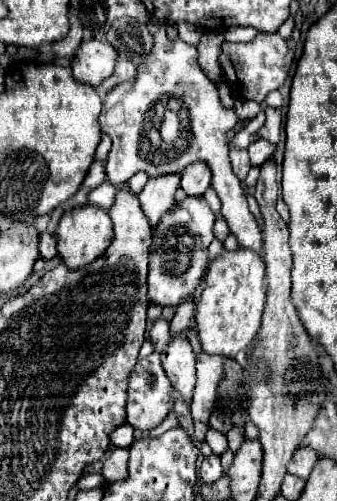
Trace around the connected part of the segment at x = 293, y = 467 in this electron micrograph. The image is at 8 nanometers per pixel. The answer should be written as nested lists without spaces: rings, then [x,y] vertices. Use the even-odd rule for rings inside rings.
[[[298,447],[288,463],[288,473],[308,479],[312,467],[314,467],[314,451],[310,451],[310,447]]]

